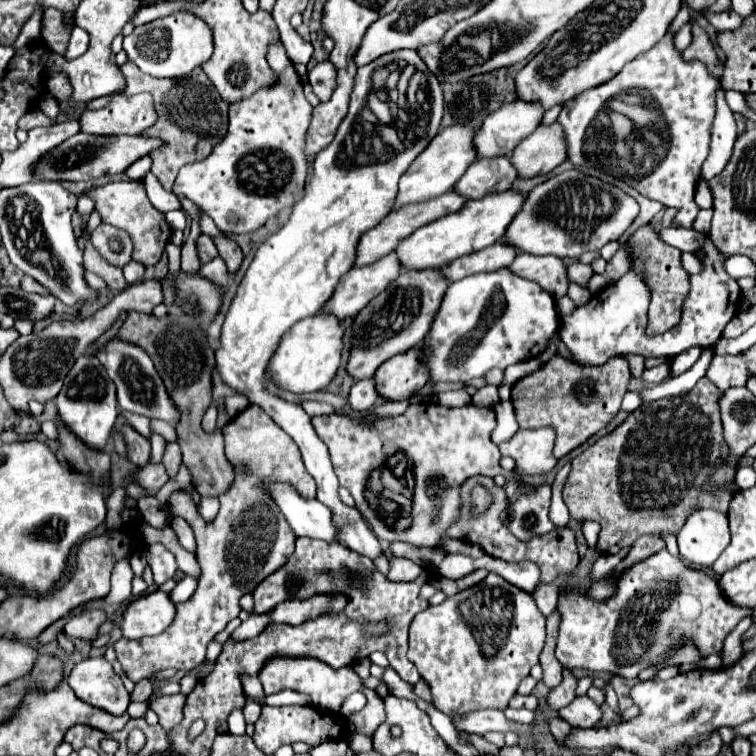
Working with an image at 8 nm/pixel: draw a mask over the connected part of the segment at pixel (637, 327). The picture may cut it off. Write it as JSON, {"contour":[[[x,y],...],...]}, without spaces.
{"contour":[[[707,239],[705,245],[697,251],[697,257],[703,261],[705,269],[701,275],[691,275],[691,291],[689,291],[689,299],[685,301],[685,313],[683,313],[681,325],[673,327],[663,335],[655,335],[655,337],[645,335],[649,289],[645,287],[643,275],[635,271],[629,271],[619,281],[595,293],[589,303],[585,303],[583,307],[577,307],[571,315],[563,317],[561,339],[565,341],[565,347],[573,363],[603,365],[609,357],[627,355],[627,353],[637,353],[643,357],[673,359],[695,345],[713,347],[721,337],[725,325],[739,309],[741,289],[735,283],[735,279],[731,279],[723,271],[725,255],[721,255],[717,247],[713,247],[711,239]]]}

